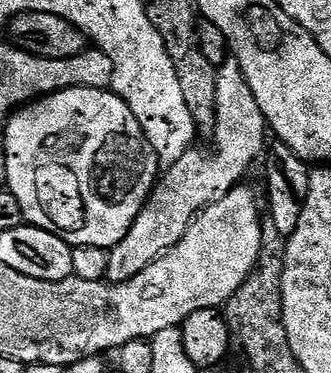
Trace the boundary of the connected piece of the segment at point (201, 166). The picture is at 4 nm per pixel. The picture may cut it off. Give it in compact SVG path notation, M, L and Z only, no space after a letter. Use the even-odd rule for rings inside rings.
M234 58L218 65L215 74L215 152L202 152L192 146L177 162L166 165L156 179L154 188L146 193L135 221L125 238L107 253L106 279L113 284L133 278L158 260L185 234L196 214L213 202L225 198L240 183L255 159L264 155L269 143L269 127L257 98L246 84L245 74Z

